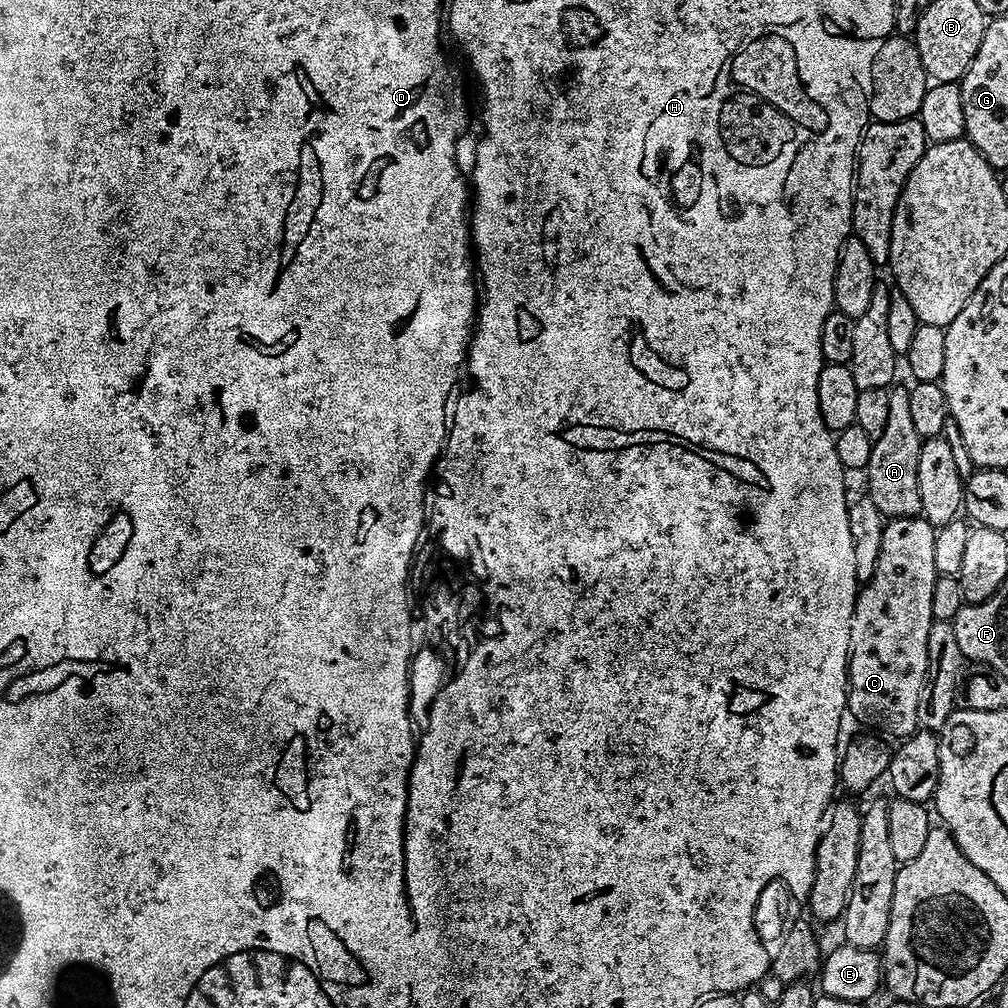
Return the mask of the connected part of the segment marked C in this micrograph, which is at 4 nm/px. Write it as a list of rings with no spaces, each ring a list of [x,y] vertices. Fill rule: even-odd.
[[[902,516],[892,518],[885,523],[884,533],[882,534],[882,550],[878,554],[878,566],[874,574],[859,589],[856,597],[856,609],[852,615],[852,622],[848,626],[850,636],[850,646],[848,647],[848,707],[846,709],[849,717],[853,716],[860,724],[865,724],[865,729],[871,730],[876,734],[883,734],[885,737],[900,736],[907,738],[917,731],[920,719],[918,718],[918,698],[926,678],[928,669],[928,651],[926,650],[926,638],[930,638],[930,626],[932,625],[932,611],[930,610],[930,597],[934,595],[934,582],[938,575],[934,566],[934,538],[936,529],[920,516]]]

